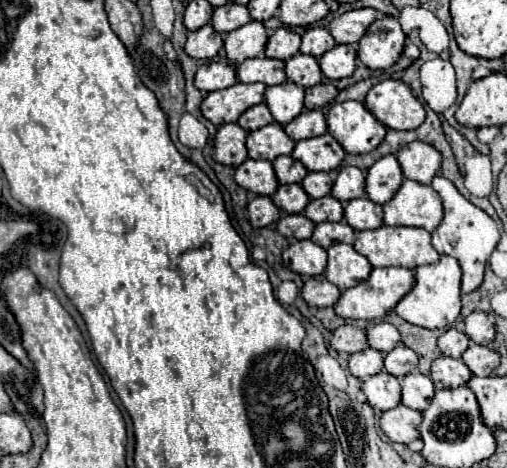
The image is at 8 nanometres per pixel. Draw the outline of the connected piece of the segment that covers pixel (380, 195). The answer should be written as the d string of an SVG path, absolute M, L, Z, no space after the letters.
M385 155L369 169L365 179L367 197L379 205L391 201L403 183L403 171L395 155Z

